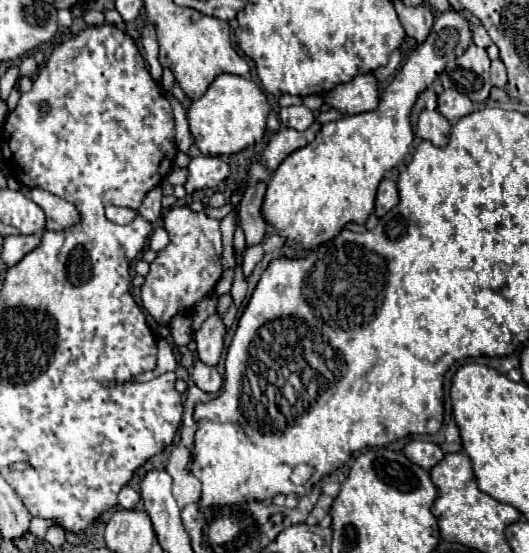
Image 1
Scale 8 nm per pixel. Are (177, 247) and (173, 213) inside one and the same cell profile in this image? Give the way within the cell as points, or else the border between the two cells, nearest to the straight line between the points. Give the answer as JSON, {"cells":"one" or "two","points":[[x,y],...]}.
{"cells":"one","points":[[188,240],[195,232],[187,226]]}

